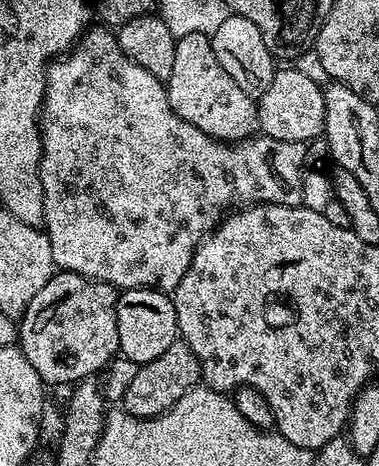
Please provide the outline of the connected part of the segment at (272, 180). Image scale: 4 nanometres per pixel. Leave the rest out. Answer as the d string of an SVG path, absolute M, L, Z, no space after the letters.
M89 27L84 35L63 56L51 61L44 73L44 107L40 109L40 181L44 195L43 227L50 238L50 250L54 250L57 269L82 274L91 280L113 284L118 290L125 288L156 288L169 294L176 291L182 274L190 266L196 247L224 219L229 210L237 206L253 204L281 204L299 208L304 200L304 163L308 160L308 148L302 142L282 142L263 134L236 143L215 140L210 134L190 126L186 118L178 118L170 106L165 81L159 80L150 70L142 70L122 50L116 40L116 32L107 27Z

